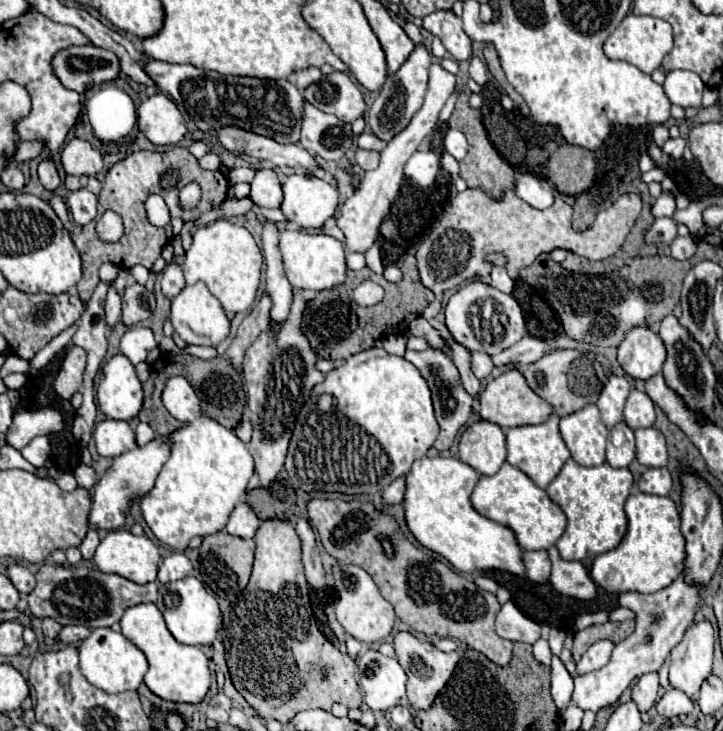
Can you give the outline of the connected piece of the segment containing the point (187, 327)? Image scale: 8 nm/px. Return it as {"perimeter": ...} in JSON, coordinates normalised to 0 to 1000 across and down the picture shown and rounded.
{"perimeter":[[[271,387],[271,390],[254,393],[238,409],[235,439],[238,439],[241,450],[243,450],[243,456],[260,472],[293,472],[293,475],[299,475],[304,466],[310,466],[318,458],[318,436],[313,434],[304,412],[285,395],[282,387]]]}

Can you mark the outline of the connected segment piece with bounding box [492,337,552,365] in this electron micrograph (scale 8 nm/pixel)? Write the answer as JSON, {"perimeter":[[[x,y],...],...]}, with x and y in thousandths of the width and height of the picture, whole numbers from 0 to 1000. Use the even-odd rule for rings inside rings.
{"perimeter":[[[725,461],[714,472],[697,477],[697,483],[683,486],[680,491],[683,491],[683,497],[692,497],[692,499],[708,499],[708,494],[714,494],[719,499],[728,499],[728,497],[744,494],[758,480],[763,480],[763,477],[750,464]]]}

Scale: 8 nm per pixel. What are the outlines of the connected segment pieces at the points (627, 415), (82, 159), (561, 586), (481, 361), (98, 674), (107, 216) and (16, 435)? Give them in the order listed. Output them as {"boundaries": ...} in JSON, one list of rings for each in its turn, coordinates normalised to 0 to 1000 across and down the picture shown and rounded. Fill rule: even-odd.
{"boundaries":[[[[874,532],[863,557],[863,579],[874,590],[880,590],[885,584],[902,584],[905,573],[907,573],[907,562],[902,546],[891,535]]],[[[100,190],[86,204],[86,226],[97,239],[133,239],[141,234],[141,209],[133,198],[113,190]]],[[[761,748],[758,759],[763,767],[761,798],[772,811],[797,817],[797,819],[822,819],[824,817],[824,800],[802,767],[780,767],[772,759],[769,748]]],[[[653,483],[653,508],[661,518],[669,518],[680,510],[683,497],[672,483]]],[[[130,860],[127,869],[113,877],[108,891],[116,926],[144,948],[188,945],[205,918],[205,904],[199,893],[188,882],[183,882],[169,866],[158,866],[155,860]]],[[[147,289],[138,297],[138,302],[133,308],[133,316],[136,316],[141,330],[163,330],[172,319],[172,308],[169,308],[166,294],[158,291],[158,289]]],[[[77,560],[28,562],[19,565],[19,576],[8,590],[8,609],[19,614],[36,611],[53,595],[69,595],[86,587],[86,568]]]]}

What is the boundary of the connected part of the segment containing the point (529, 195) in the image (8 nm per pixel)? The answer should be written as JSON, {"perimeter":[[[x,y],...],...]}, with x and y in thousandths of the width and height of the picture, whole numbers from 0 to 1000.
{"perimeter":[[[733,237],[716,239],[711,261],[719,272],[733,278],[739,286],[758,286],[766,278],[766,256],[755,245],[739,242]]]}

